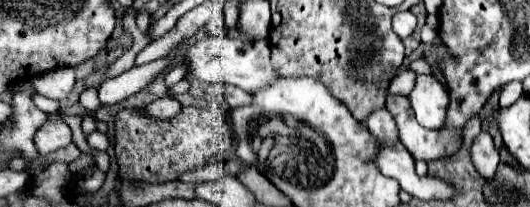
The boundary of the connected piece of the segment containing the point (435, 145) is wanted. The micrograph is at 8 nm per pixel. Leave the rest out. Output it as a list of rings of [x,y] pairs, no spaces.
[[[389,96],[387,110],[397,122],[403,146],[415,160],[443,160],[445,154],[455,154],[461,148],[461,134],[457,134],[457,130],[427,130],[419,126],[419,122],[413,118],[407,96]]]

